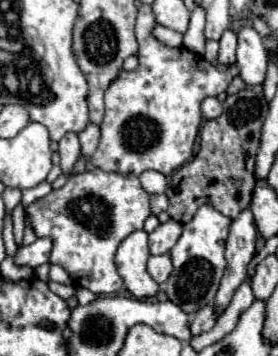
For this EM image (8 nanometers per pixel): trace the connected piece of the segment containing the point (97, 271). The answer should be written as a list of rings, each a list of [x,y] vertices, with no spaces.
[[[92,169],[74,175],[62,189],[28,205],[26,217],[36,237],[52,239],[50,263],[66,269],[76,287],[90,289],[96,295],[114,295],[124,285],[116,271],[114,253],[124,237],[142,229],[150,215],[148,197],[136,175]]]

